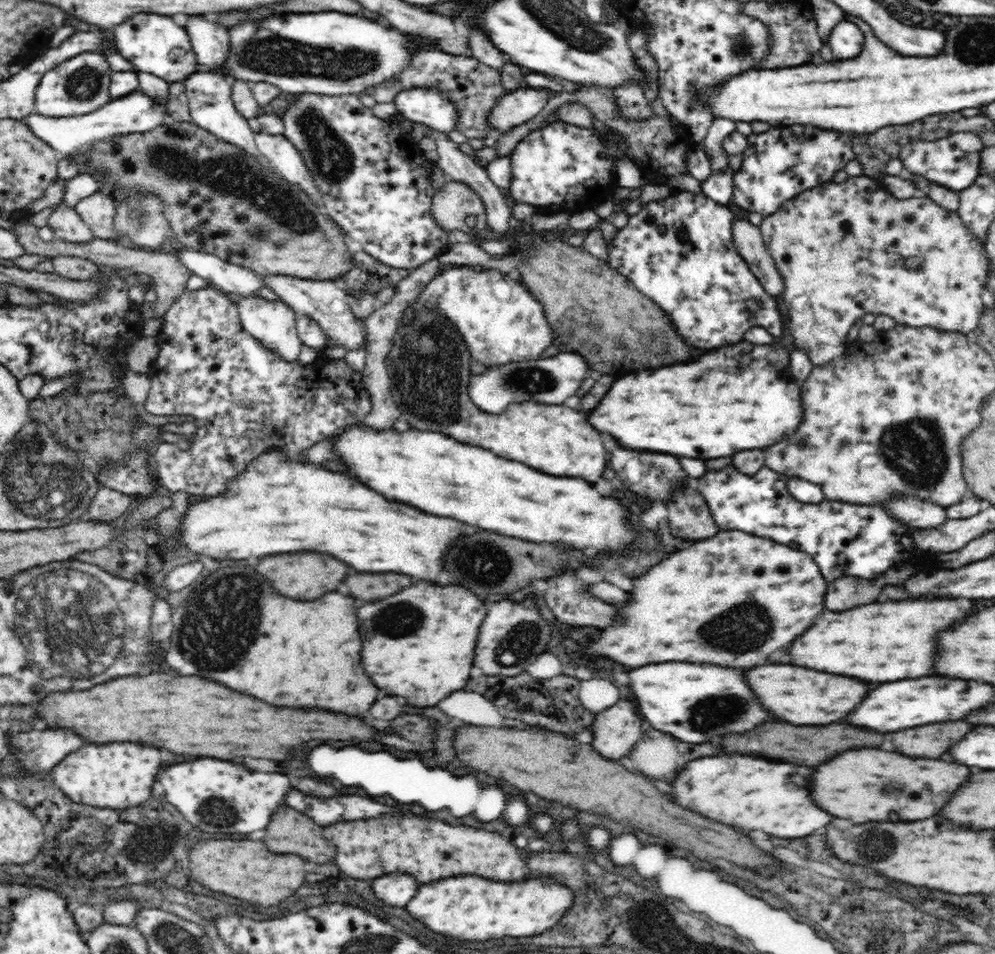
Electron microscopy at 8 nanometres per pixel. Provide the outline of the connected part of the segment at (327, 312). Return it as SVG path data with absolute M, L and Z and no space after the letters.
M278 275L264 276L264 286L273 290L282 302L286 303L297 316L310 317L327 334L328 340L348 350L366 350L368 346L367 330L364 321L352 313L348 304L347 290L334 285L333 279L303 279Z

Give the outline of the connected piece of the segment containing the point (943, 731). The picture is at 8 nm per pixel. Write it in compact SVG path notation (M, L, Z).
M936 722L920 728L908 728L900 732L892 732L892 742L896 750L902 754L912 754L918 758L940 758L944 754L944 746L948 742L956 742L964 730L970 730L970 726L964 726L964 722Z

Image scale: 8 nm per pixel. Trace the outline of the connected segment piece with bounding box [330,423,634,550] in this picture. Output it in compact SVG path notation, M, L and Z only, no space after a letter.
M362 423L344 426L340 433L330 437L332 452L336 452L336 458L346 466L346 476L370 486L388 500L416 506L422 512L456 518L486 530L496 530L504 536L528 538L530 542L556 542L556 538L568 538L568 542L576 542L576 546L594 546L596 550L604 550L604 546L626 546L634 540L622 504L614 498L602 498L594 486L588 486L588 482L580 478L552 478L550 474L540 474L522 462L512 462L478 446L460 444L436 432L396 432L394 428L378 430Z

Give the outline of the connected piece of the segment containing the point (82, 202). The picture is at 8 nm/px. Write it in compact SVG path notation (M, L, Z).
M96 191L94 194L88 195L88 198L80 199L74 209L81 216L81 220L89 226L95 237L115 242L115 232L111 232L113 217L111 196Z

